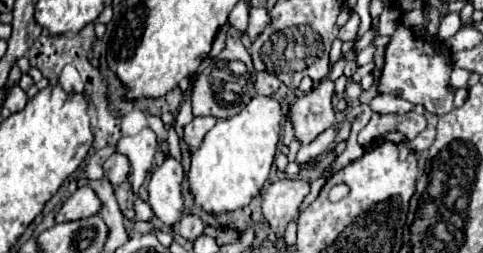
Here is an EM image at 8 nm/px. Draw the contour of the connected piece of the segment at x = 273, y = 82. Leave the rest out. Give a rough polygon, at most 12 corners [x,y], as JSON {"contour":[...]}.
{"contour":[[258,72],[256,94],[272,96],[280,80],[268,72]]}

